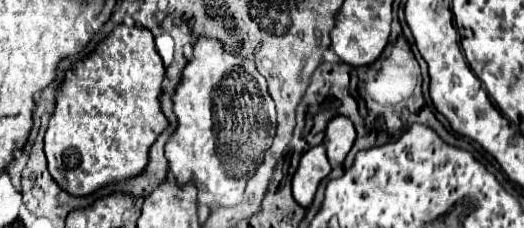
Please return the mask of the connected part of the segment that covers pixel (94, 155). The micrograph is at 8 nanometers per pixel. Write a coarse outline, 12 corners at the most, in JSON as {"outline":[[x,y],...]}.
{"outline":[[153,34],[67,70],[45,134],[71,196],[141,174],[169,126]]}

